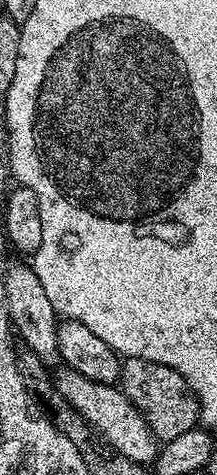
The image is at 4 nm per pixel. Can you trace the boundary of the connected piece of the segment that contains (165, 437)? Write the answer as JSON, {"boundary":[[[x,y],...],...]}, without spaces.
{"boundary":[[[128,358],[119,367],[118,385],[125,397],[142,412],[151,433],[160,443],[173,440],[173,436],[181,436],[181,432],[196,429],[199,422],[199,402],[187,381],[173,372],[173,368],[165,368],[165,364],[149,360]]]}

